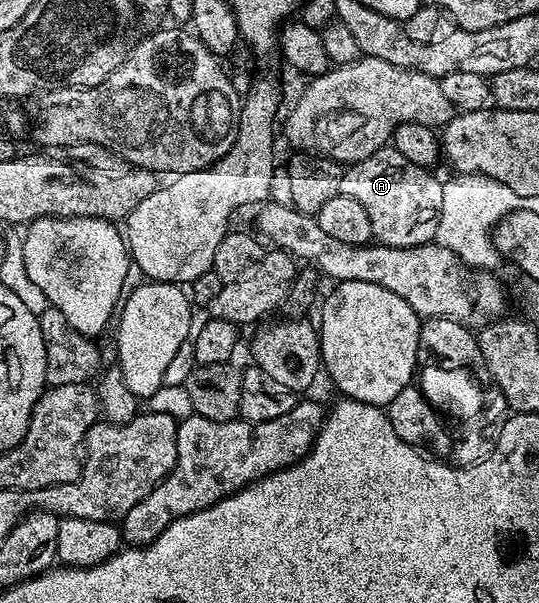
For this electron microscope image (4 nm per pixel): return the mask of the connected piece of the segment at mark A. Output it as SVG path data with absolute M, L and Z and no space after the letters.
M388 145L382 147L377 153L373 153L373 157L365 157L365 161L357 161L356 163L350 164L344 170L343 176L341 177L341 189L339 193L340 195L353 197L353 201L359 202L365 208L365 213L369 213L369 225L373 225L373 239L376 244L384 247L416 247L422 243L430 243L435 239L437 225L441 217L441 193L443 192L443 185L438 178L435 180L431 175L434 174L428 168L422 167L421 165L413 165L413 161L407 160L406 157L401 157L401 153L397 153L394 146Z

